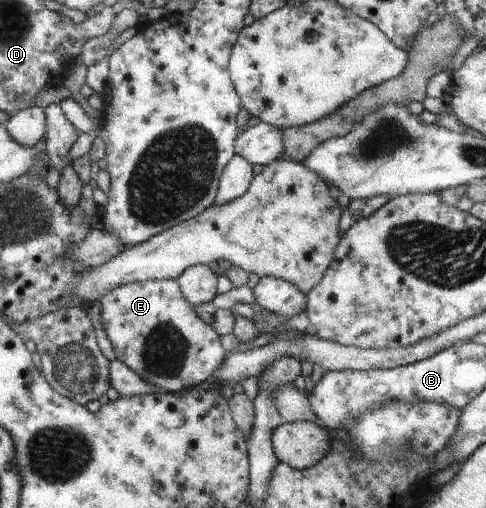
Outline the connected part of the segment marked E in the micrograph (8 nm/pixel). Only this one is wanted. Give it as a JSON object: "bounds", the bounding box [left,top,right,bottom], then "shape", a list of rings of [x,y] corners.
{"bounds":[97,280,225,391],"shape":[[[177,280],[134,281],[105,292],[97,301],[116,358],[159,391],[191,390],[209,379],[225,359],[217,331],[197,315]]]}

